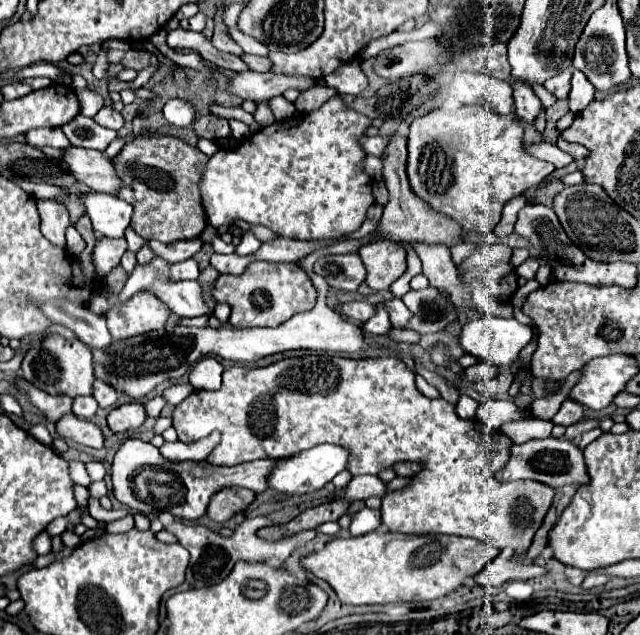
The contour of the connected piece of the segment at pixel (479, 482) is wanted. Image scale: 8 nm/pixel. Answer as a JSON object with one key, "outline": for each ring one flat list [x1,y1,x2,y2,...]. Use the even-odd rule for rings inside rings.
{"outline":[[301,356,285,358,265,368,231,366,223,372,221,390,195,390,175,408,173,428,181,442,195,442,219,430,221,442,207,456,207,462,215,466,237,466,259,458,287,458,323,442,341,444,351,452,347,470,353,476,379,474,379,468,391,468,395,462,419,462,421,470,409,478,409,484,387,494,383,500,383,524,391,532,467,536,499,550,513,548,519,556,531,546,555,496,555,490,541,482,499,484,495,474,507,464,513,440,481,420,459,418,455,406,443,398,425,398,415,386,413,370,399,358,351,360,337,356]]}

